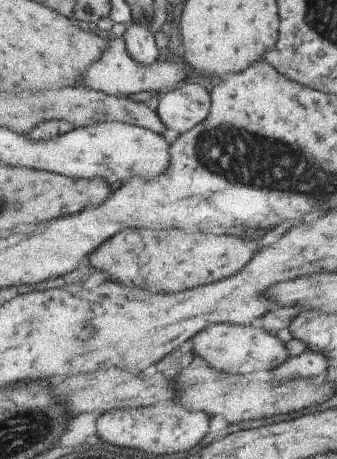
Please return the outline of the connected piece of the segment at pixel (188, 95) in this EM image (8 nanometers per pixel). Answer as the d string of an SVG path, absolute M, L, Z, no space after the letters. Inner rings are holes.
M190 82L180 88L163 92L157 113L169 130L186 134L202 124L211 111L211 92L202 84Z

